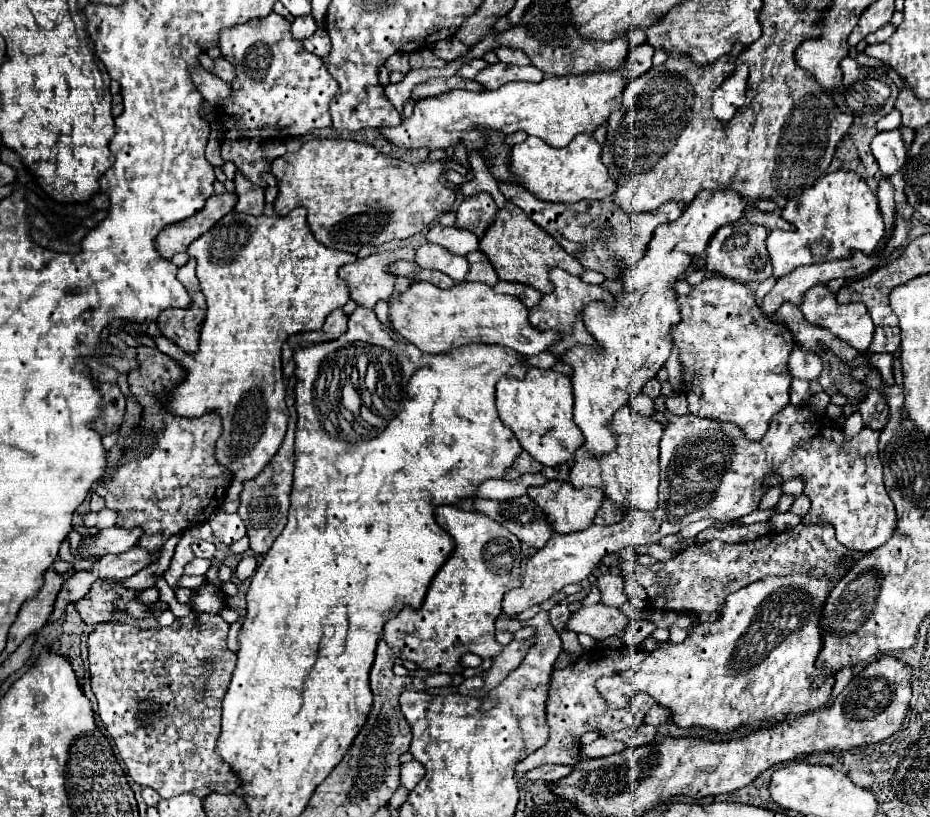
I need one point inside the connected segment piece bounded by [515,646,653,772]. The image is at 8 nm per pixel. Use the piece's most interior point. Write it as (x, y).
(573, 707)

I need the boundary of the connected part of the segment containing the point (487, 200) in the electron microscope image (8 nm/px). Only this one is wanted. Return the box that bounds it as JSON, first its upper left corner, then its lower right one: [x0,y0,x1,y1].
[455,192,497,238]

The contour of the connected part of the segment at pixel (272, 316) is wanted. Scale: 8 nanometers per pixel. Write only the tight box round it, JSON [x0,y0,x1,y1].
[155,208,357,482]

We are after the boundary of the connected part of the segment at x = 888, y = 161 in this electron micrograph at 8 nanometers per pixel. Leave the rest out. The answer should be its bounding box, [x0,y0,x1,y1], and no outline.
[871,130,907,178]

